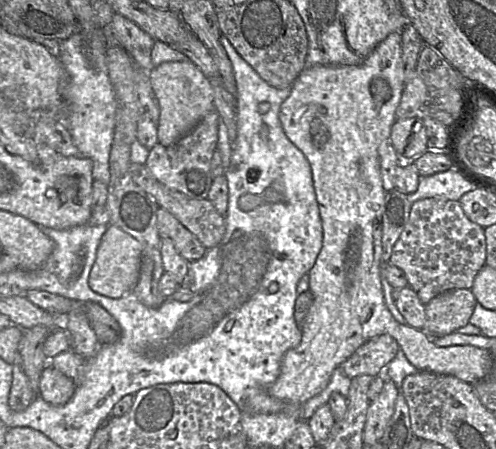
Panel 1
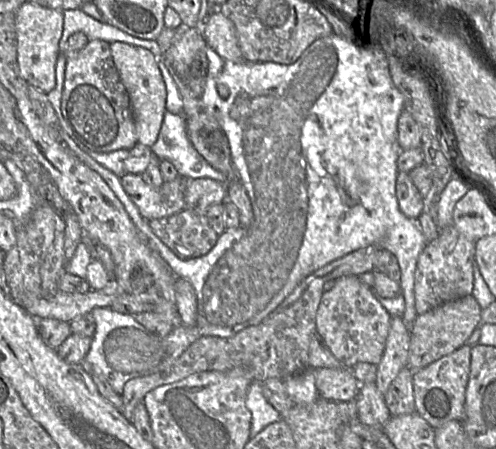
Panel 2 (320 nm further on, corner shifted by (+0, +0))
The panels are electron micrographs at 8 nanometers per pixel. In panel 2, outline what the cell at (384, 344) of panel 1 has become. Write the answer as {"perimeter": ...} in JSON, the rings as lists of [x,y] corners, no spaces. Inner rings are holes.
{"perimeter":[[[343,276],[334,286],[323,292],[316,313],[316,333],[344,367],[352,369],[359,362],[378,365],[382,359],[392,316],[375,298],[372,290],[358,276]]]}

